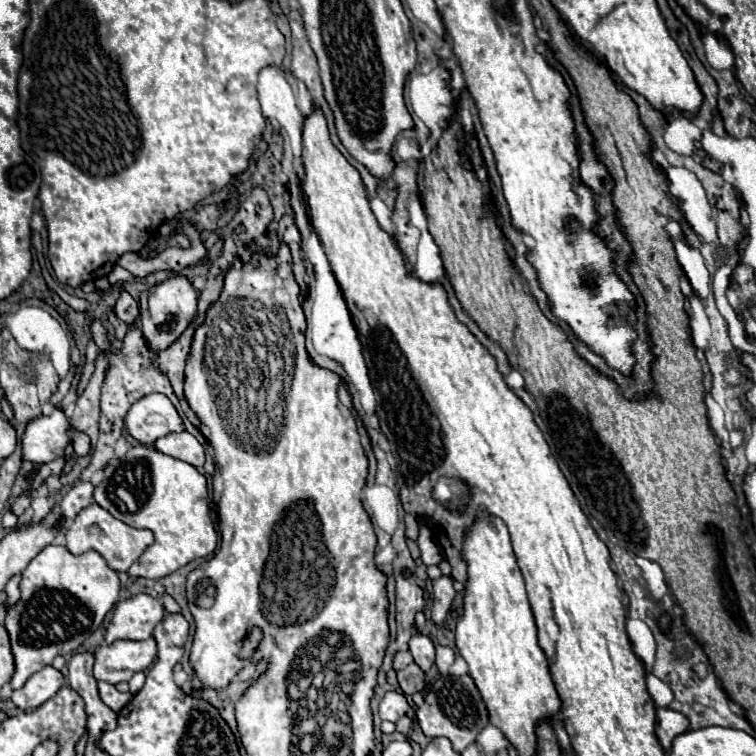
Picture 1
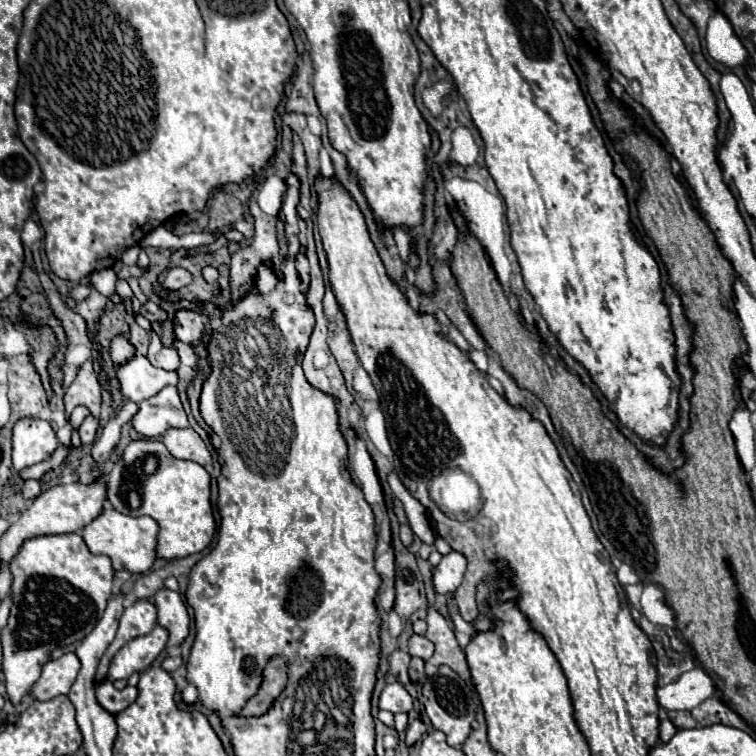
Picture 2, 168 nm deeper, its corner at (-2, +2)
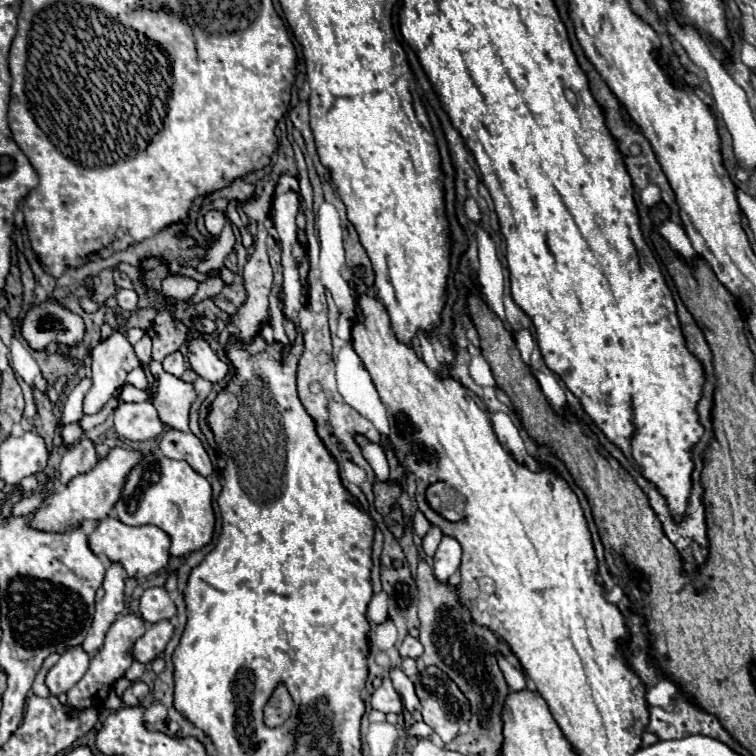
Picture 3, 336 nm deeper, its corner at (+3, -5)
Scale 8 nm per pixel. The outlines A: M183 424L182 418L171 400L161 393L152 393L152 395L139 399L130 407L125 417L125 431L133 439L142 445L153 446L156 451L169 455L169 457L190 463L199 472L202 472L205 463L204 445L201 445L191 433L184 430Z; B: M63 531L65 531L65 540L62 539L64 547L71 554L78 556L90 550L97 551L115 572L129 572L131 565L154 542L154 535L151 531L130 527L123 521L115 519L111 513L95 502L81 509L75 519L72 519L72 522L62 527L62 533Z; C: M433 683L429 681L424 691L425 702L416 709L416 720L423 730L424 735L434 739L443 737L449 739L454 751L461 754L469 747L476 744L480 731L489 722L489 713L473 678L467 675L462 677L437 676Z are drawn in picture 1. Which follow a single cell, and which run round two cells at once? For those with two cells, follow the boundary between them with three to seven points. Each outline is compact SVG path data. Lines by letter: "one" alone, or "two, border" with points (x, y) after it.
A: two, border (183, 430), (165, 434), (153, 445)
B: one
C: one

